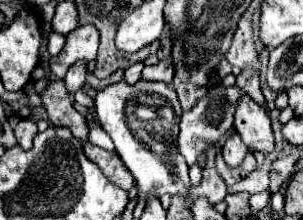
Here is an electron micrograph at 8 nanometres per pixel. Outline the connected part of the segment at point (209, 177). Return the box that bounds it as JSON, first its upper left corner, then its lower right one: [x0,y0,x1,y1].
[190,144,227,204]

